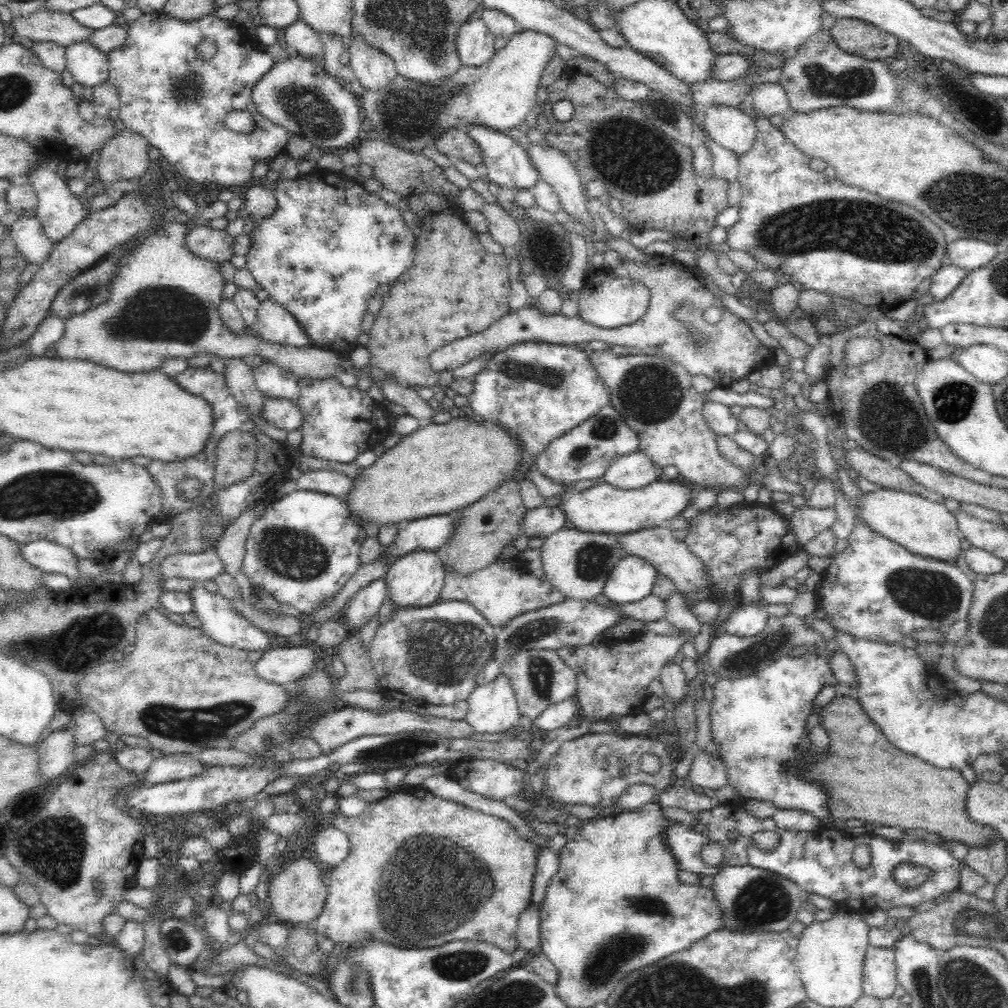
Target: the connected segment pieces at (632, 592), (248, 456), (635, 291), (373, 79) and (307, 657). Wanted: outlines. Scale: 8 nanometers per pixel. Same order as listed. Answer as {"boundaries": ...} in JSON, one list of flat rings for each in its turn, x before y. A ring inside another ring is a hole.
{"boundaries":[[[638,555,624,556,608,576,604,595,616,603,632,603,653,594,658,569]],[[244,431,223,434,214,449,215,485,213,490,224,490,246,480,259,459,255,438]],[[605,268,591,275,576,296,580,318,606,329,634,324,642,318,649,303,649,292,642,284,631,278,618,278,614,271,605,270]],[[345,37,351,54,348,64,353,75,368,90,386,90,397,76,393,60,381,50,370,48,359,38]],[[272,646,253,663,254,674,272,684,289,686,297,678,316,668,316,647]]]}

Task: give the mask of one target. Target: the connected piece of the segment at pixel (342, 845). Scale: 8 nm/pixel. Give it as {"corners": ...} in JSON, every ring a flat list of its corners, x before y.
{"corners":[[332,824,311,834,314,843,314,859,323,865,339,866,349,851,349,838]]}

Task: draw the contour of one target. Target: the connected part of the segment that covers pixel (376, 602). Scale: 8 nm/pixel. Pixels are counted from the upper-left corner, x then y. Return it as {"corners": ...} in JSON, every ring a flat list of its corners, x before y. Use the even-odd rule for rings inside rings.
{"corners":[[384,577,370,582,362,588,348,604,341,618,350,631,356,631,362,627,373,614,379,612,382,602,389,596,387,583]]}

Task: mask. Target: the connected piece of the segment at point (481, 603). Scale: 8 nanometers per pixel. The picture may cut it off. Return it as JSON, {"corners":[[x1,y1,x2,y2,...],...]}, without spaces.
{"corners":[[498,555,485,567,469,573,460,573,452,566,446,567,445,582,439,601,460,600,470,603,492,627,501,628,514,616,553,606,553,604,563,602,565,597,552,584,537,579,518,556,504,559,502,555]]}

